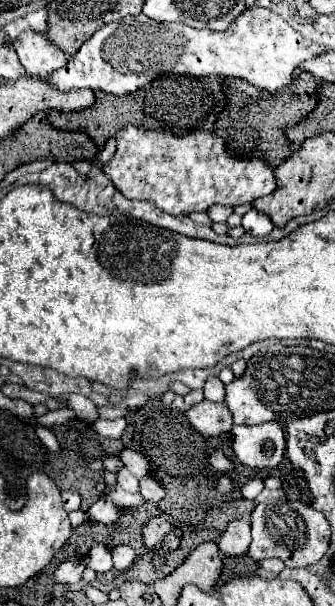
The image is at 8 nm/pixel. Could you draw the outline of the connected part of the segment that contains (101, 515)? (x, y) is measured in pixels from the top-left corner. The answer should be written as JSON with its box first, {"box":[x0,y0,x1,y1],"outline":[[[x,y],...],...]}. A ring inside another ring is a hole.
{"box":[87,497,120,523],"outline":[[[100,497],[87,511],[89,518],[92,521],[100,521],[100,523],[114,523],[120,515],[120,509],[118,505],[114,505],[110,499],[106,497]]]}

